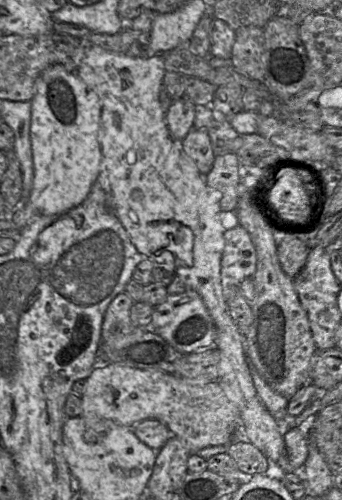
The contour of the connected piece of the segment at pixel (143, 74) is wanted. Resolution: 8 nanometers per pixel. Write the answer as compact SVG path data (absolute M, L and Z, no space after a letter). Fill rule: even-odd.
M87 45L84 57L78 69L76 70L76 74L79 76L79 78L98 95L101 104L101 119L99 132L99 142L102 150L101 170L102 168L104 168L108 172L108 179L110 183L110 209L116 214L122 226L128 233L130 240L141 254L143 254L149 260L153 261L155 264L160 264L167 270L173 272L176 276L179 276L186 284L188 289L196 291L202 298L216 327L216 339L214 344L212 345L216 347L220 353L218 376L216 381L222 387L227 397L239 408L240 419L242 423L242 434L244 433L244 436L249 440L249 442L256 446L270 460L272 465L275 465L286 452L284 442L284 429L270 414L270 412L265 407L265 405L257 394L252 376L250 374L248 359L245 353L245 336L241 334L238 327L234 323L229 313L229 308L225 296L226 284L225 278L222 276L221 268L221 260L225 247L224 228L220 219L220 201L222 199L222 195L219 191L207 186L205 182L206 176L202 175L199 172L195 163L185 153L181 141L175 139L169 131L166 122L166 113L163 111L159 100L159 94L163 88L163 78L166 72L167 71L165 68L165 64L161 55L152 54L148 57L131 57L121 53L109 52L97 45ZM135 190L139 190L142 192L143 198L141 201L133 200L132 193Z

